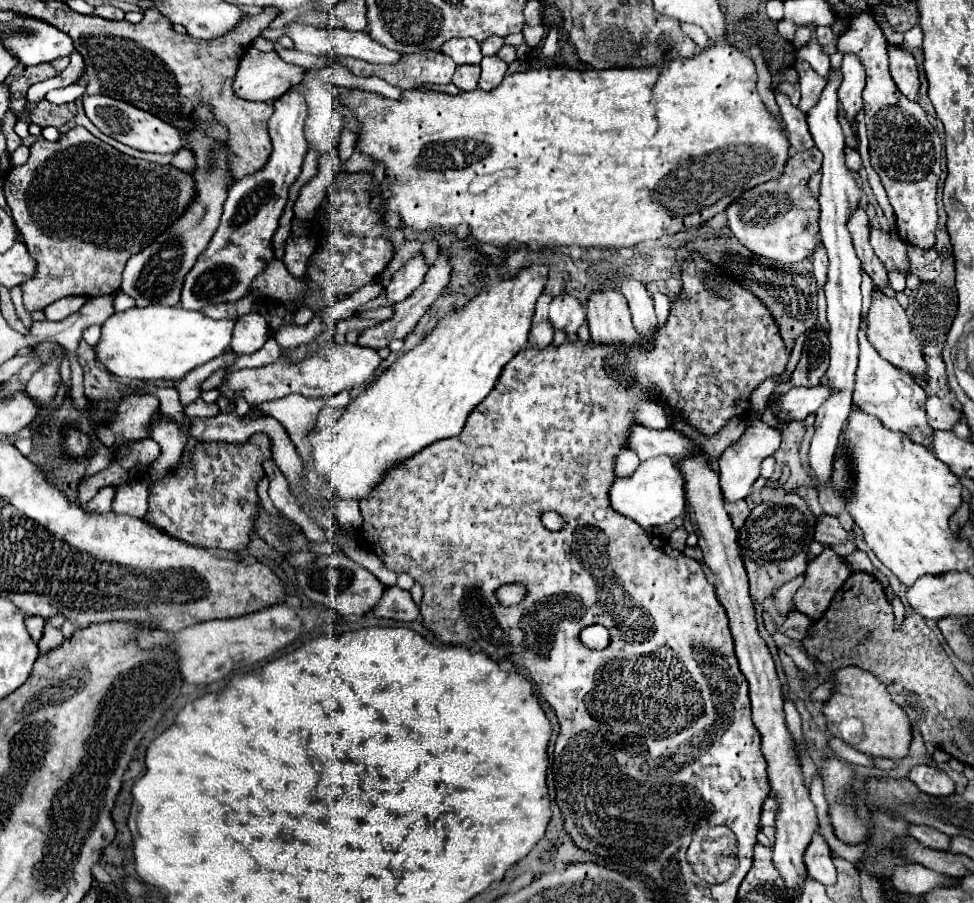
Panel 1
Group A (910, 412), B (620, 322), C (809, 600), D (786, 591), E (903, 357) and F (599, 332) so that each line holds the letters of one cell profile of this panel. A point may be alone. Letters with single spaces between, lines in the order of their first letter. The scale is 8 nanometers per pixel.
A
B F
C
D
E

